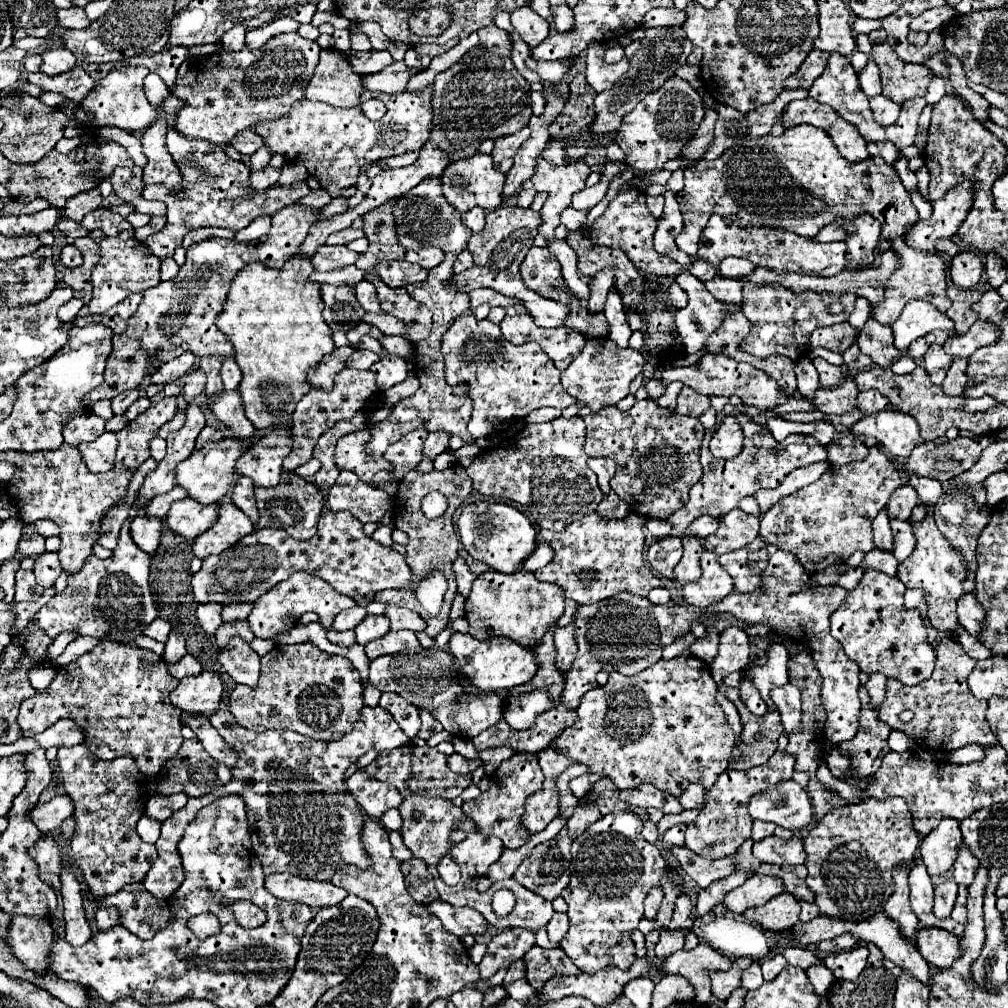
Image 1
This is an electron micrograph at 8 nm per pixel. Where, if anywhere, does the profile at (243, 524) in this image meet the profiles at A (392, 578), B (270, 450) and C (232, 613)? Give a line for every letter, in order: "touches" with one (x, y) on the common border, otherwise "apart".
A: touches (228, 547)
B: apart
C: apart

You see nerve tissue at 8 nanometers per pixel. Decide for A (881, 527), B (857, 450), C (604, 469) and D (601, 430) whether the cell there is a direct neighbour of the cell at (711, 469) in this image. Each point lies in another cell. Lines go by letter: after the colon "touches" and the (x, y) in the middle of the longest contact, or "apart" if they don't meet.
A: apart
B: touches (827, 454)
C: apart
D: touches (688, 494)

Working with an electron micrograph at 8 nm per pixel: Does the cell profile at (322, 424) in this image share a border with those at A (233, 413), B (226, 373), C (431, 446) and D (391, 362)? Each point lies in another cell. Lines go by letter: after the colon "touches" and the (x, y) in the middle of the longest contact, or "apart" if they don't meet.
A: apart
B: apart
C: apart
D: touches (374, 380)

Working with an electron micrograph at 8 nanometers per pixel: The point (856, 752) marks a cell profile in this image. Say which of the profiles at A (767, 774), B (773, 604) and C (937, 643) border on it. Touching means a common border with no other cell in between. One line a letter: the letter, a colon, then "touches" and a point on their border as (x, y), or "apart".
A: apart
B: touches (858, 718)
C: touches (883, 720)

